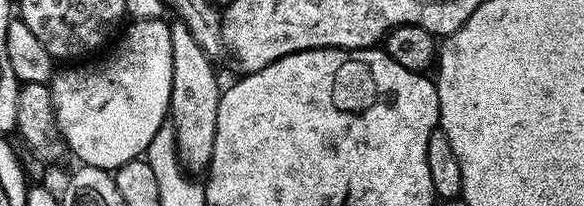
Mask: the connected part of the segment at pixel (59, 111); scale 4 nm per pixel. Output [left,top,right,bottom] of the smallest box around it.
[49,18,173,172]

